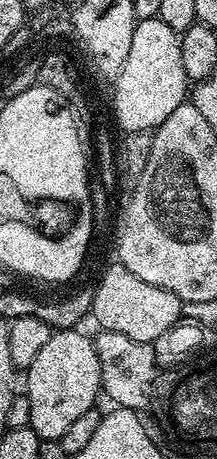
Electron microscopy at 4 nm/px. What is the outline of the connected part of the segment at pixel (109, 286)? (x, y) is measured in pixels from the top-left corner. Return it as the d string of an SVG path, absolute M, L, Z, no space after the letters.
M120 261L113 264L101 275L101 280L93 287L93 310L91 319L102 331L114 331L131 337L131 341L155 342L167 329L171 329L182 318L183 304L175 293L167 289L159 289L159 285L135 277L131 269L127 269Z

